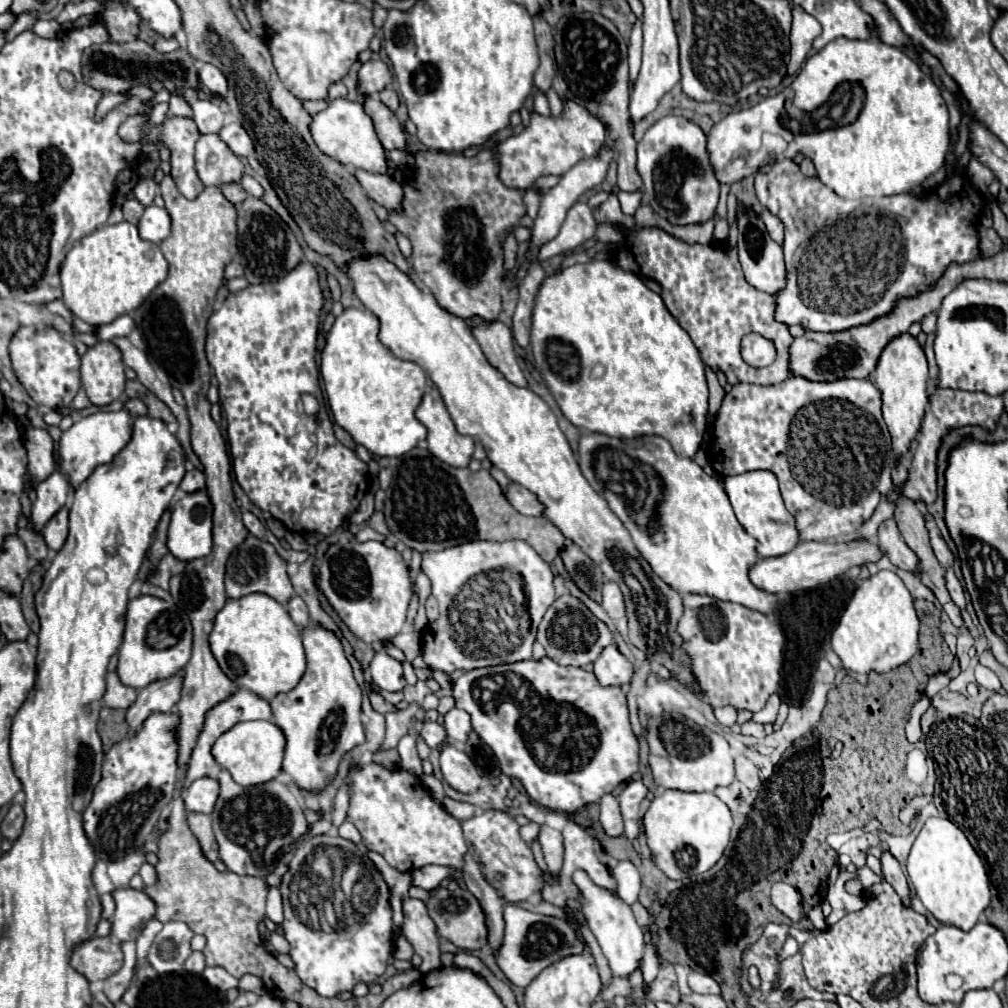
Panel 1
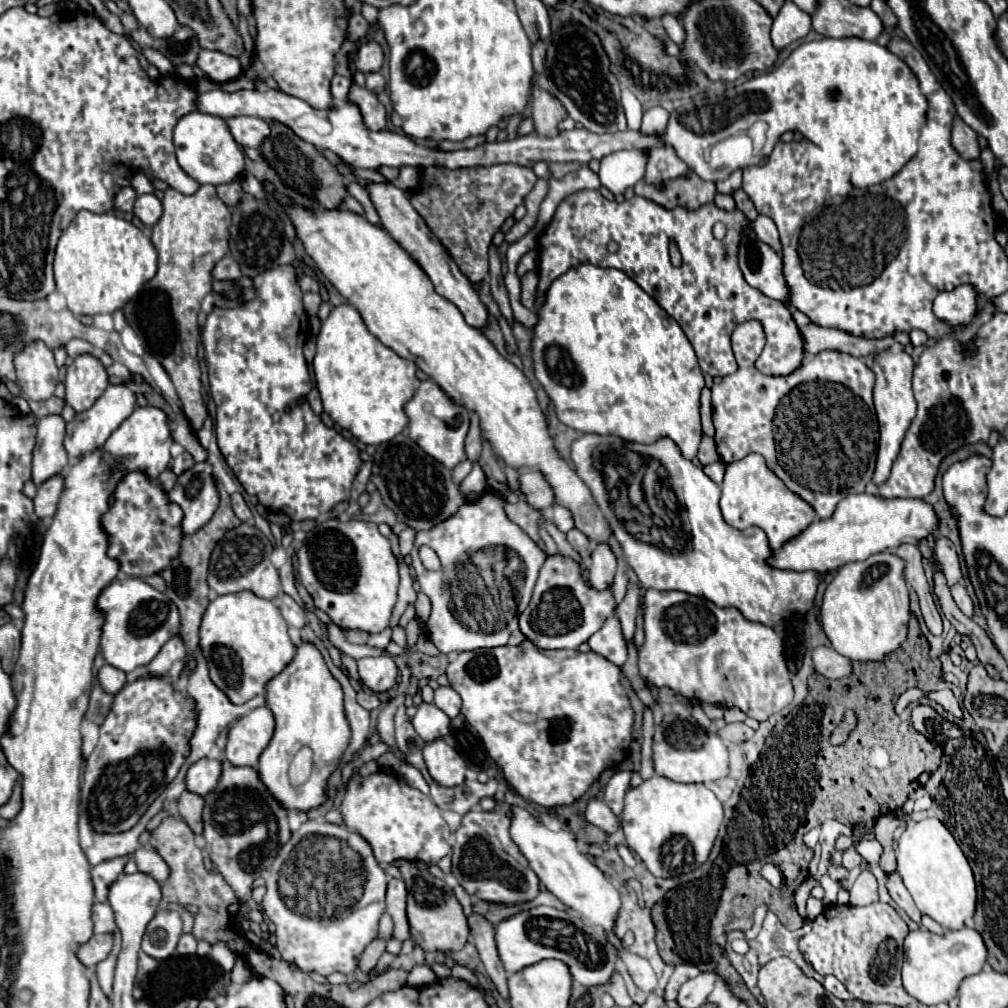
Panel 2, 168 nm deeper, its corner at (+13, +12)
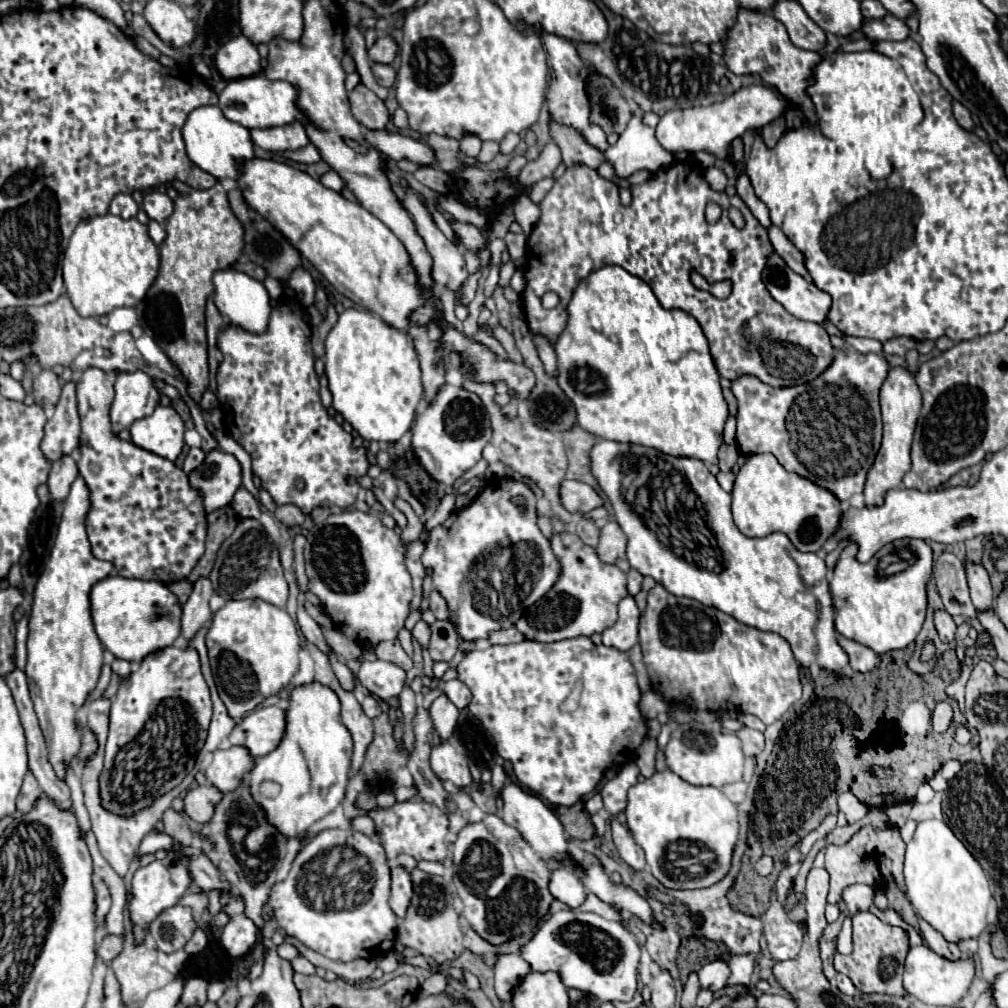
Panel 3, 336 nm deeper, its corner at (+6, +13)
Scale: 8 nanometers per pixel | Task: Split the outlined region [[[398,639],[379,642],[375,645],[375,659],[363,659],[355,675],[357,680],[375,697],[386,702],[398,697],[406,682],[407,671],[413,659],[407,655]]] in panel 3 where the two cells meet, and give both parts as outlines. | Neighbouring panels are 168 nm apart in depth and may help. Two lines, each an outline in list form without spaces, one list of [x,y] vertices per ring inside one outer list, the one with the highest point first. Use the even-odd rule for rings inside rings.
[[[398,639],[379,642],[375,645],[375,657],[380,660],[394,662],[404,671],[409,671],[413,666],[413,659],[407,655]]]
[[[375,658],[372,661],[363,659],[355,677],[370,693],[386,702],[391,698],[398,697],[402,692],[406,674],[407,671],[394,662]]]

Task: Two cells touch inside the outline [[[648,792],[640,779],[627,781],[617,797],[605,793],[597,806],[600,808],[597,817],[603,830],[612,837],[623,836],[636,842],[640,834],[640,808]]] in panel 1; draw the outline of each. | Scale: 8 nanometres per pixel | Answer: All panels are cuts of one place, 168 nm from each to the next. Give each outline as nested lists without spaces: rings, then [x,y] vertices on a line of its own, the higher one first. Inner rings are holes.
[[[629,780],[620,795],[617,796],[620,811],[623,817],[624,833],[631,842],[636,842],[640,834],[640,808],[642,800],[648,795],[647,789],[640,780]]]
[[[605,793],[597,806],[598,808],[600,808],[600,814],[597,811],[597,817],[603,830],[612,837],[623,836],[624,824],[618,798],[611,793]]]

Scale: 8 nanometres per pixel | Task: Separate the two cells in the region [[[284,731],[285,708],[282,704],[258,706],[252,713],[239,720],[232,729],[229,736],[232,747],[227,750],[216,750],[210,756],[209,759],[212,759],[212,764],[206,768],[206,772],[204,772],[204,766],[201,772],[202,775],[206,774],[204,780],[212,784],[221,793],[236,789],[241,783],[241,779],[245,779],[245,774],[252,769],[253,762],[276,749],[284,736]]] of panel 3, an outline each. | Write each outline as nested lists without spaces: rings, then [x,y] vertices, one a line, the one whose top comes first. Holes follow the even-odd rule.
[[[282,704],[262,705],[253,710],[252,713],[243,717],[232,729],[229,741],[233,746],[243,746],[249,750],[254,760],[272,752],[280,744],[285,731],[285,708]]]
[[[233,745],[227,750],[216,750],[209,759],[212,759],[212,764],[206,768],[206,772],[204,766],[201,774],[206,774],[204,780],[221,793],[236,789],[255,761],[248,749]]]

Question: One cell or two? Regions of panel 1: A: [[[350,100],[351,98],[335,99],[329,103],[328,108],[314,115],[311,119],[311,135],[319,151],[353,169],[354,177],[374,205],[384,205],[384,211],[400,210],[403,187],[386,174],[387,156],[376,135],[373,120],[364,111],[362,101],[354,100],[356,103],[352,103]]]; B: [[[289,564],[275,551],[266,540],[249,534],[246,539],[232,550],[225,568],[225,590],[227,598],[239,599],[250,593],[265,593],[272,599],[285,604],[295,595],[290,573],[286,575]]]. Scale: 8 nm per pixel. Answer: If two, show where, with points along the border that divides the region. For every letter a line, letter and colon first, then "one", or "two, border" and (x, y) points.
A: two, border (353, 169), (356, 167), (370, 170), (374, 173), (385, 174)
B: one

